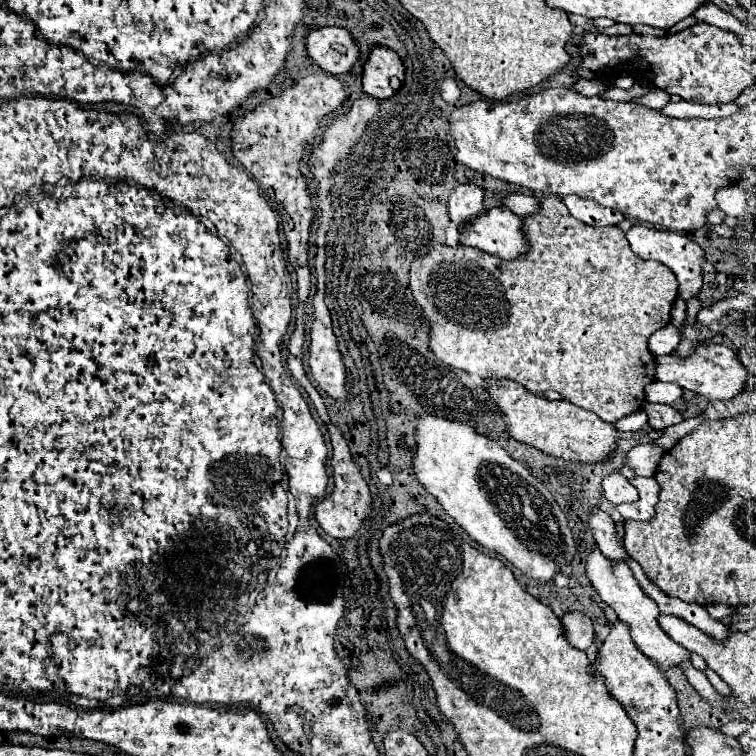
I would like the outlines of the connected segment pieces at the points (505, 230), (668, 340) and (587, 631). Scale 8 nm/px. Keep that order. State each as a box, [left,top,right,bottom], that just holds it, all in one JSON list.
[[461,208,529,260],[649,326,679,356],[561,612,595,650]]

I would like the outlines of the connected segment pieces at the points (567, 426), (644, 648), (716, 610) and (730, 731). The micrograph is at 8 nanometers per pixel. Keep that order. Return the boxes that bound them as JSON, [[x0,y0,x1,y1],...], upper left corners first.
[[489,380,617,464],[587,548,691,672],[707,604,737,620],[721,720,749,738]]

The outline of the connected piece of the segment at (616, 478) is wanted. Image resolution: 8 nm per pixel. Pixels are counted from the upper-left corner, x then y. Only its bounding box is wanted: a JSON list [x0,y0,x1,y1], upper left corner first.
[603,472,639,504]

